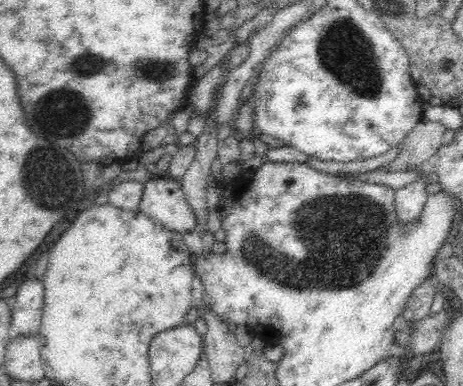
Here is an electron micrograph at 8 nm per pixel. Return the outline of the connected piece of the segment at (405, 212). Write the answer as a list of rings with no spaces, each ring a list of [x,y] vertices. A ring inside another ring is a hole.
[[[417,178],[413,182],[396,189],[395,193],[395,211],[399,222],[410,222],[416,220],[421,213],[427,201],[427,192],[425,191],[426,180]]]

